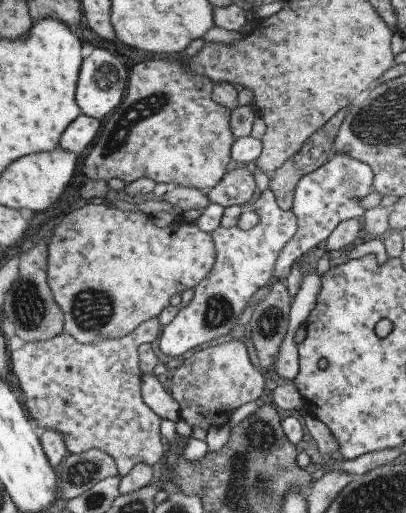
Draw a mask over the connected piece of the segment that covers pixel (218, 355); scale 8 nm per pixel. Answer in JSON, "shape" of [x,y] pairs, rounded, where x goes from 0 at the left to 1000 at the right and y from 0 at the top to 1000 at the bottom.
{"shape":[[[584,663],[475,686],[466,700],[431,721],[424,737],[421,772],[441,788],[441,817],[473,836],[500,836],[559,828],[567,807],[596,788],[628,782],[648,764],[648,735],[628,719]]]}

